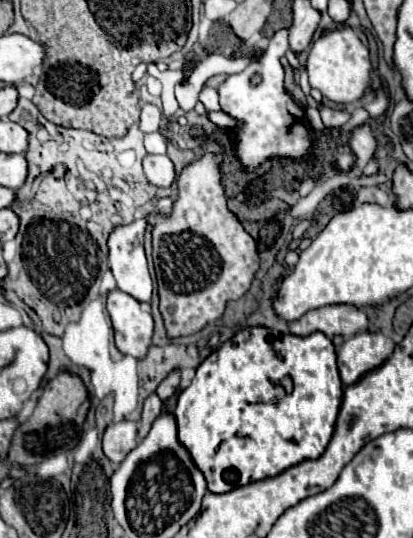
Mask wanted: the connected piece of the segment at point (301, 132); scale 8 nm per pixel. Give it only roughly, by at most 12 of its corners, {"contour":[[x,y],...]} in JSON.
{"contour":[[281,28],[265,56],[219,88],[221,110],[245,122],[245,170],[307,156],[305,110],[283,88]]}

